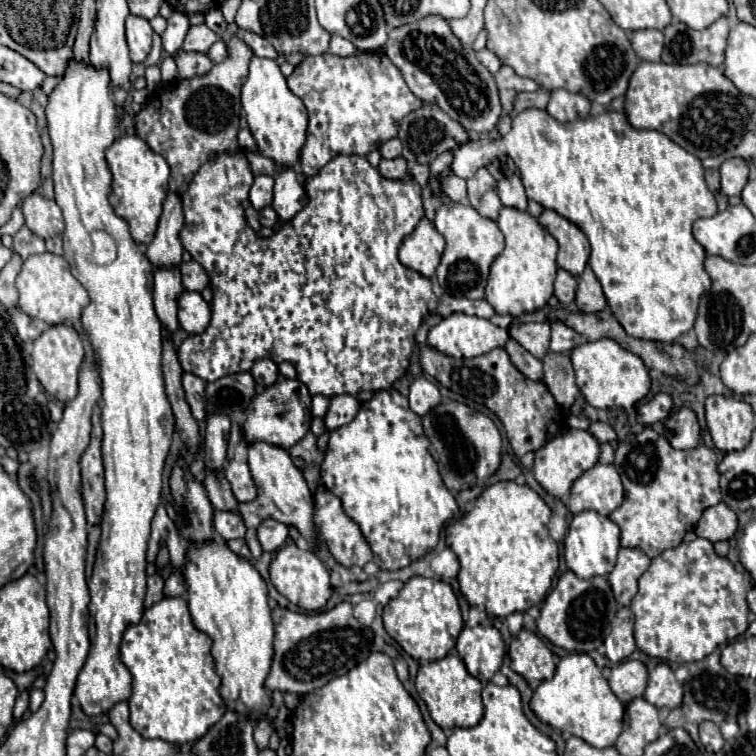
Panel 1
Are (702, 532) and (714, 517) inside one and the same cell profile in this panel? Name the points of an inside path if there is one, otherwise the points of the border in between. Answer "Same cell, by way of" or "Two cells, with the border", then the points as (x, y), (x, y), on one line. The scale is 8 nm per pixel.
Same cell, by way of (709, 526)

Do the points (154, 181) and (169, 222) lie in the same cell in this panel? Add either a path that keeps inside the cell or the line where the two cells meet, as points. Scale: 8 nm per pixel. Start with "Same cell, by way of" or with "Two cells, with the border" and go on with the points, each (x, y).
Two cells, with the border (144, 247), (149, 245), (155, 237), (168, 192)

